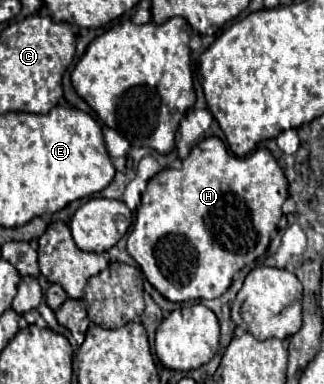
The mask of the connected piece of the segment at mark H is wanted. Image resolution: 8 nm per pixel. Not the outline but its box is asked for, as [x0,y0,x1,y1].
[126,136,288,302]

